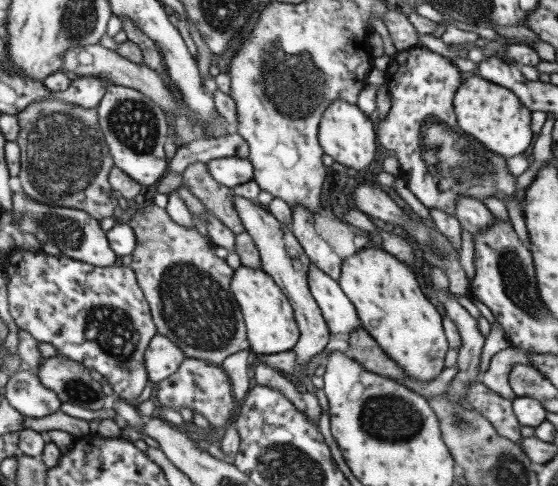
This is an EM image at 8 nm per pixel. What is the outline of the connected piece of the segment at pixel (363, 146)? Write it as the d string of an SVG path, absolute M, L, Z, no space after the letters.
M342 99L332 101L323 110L317 139L322 152L332 157L335 163L341 163L345 168L351 167L357 171L365 169L373 161L375 149L378 148L375 124L365 113L359 111L356 105Z

